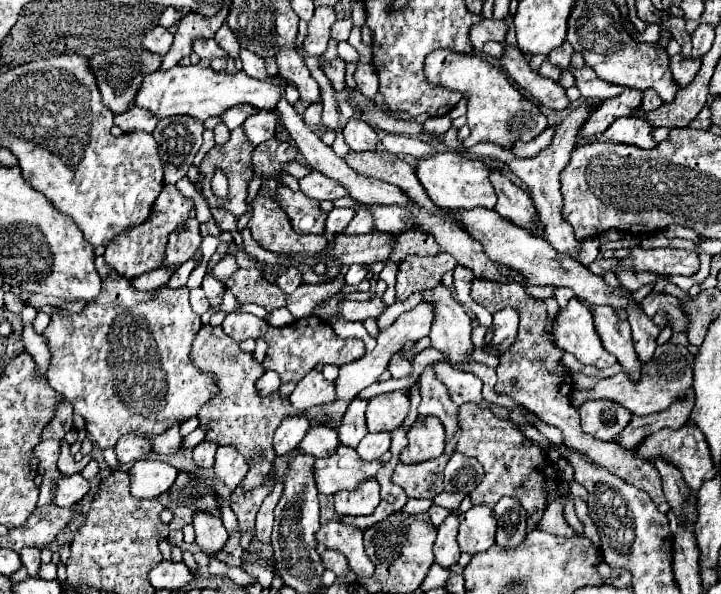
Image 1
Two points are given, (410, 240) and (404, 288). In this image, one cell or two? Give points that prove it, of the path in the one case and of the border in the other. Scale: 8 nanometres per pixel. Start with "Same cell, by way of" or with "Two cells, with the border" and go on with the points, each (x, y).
Two cells, with the border (399, 264), (401, 262), (404, 262), (404, 259), (407, 258), (408, 255), (434, 256), (440, 254), (441, 252)

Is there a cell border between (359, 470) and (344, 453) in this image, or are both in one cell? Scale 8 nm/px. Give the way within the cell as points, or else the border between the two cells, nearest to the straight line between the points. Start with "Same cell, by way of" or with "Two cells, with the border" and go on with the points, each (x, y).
Same cell, by way of (351, 462)

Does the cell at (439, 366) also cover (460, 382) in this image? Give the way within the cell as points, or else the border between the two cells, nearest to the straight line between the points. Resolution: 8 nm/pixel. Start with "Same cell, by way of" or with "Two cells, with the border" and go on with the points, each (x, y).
Same cell, by way of (450, 377)

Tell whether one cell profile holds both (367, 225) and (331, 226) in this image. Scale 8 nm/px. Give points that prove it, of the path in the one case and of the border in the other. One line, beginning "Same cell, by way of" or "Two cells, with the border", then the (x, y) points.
Two cells, with the border (344, 233), (346, 227), (348, 227), (348, 225), (352, 222), (352, 219), (356, 216), (356, 212)

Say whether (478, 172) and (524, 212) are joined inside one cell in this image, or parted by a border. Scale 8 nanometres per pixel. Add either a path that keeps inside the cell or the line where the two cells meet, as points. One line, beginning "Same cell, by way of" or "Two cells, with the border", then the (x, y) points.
Two cells, with the border (491, 168), (491, 175), (489, 176), (489, 180), (491, 180), (492, 185), (494, 186), (494, 191), (497, 195), (497, 203), (494, 207), (494, 210)

